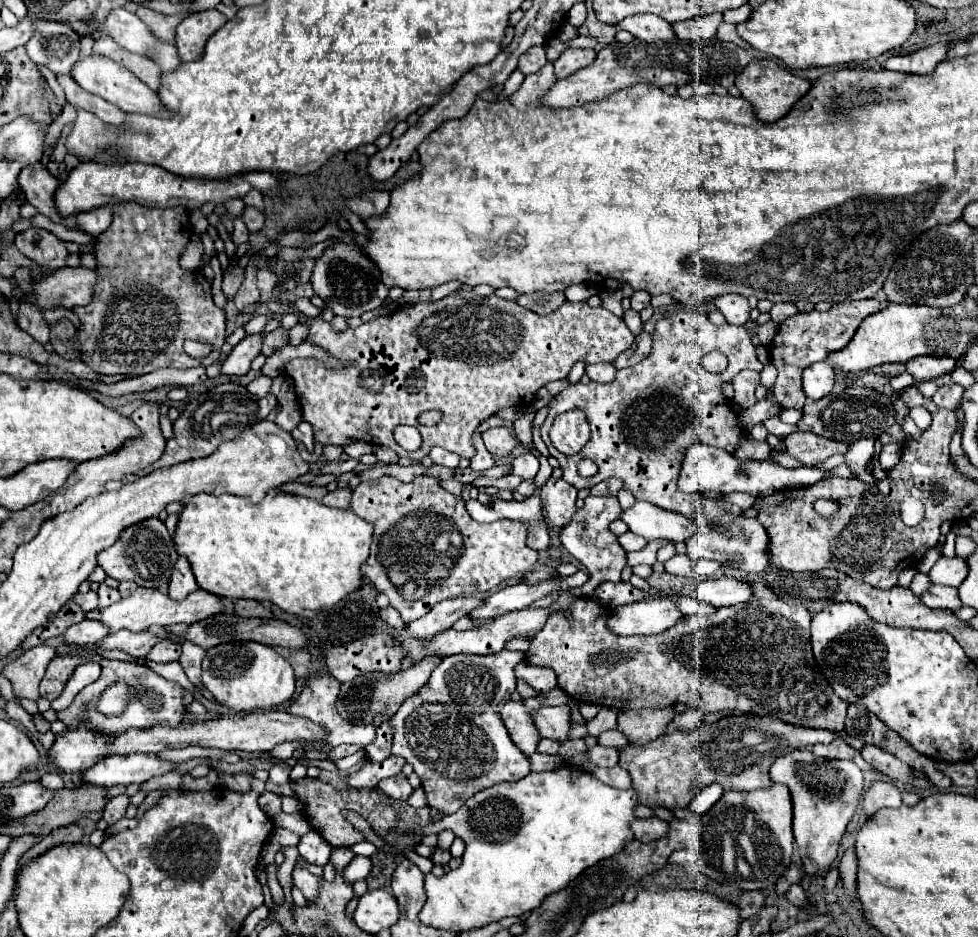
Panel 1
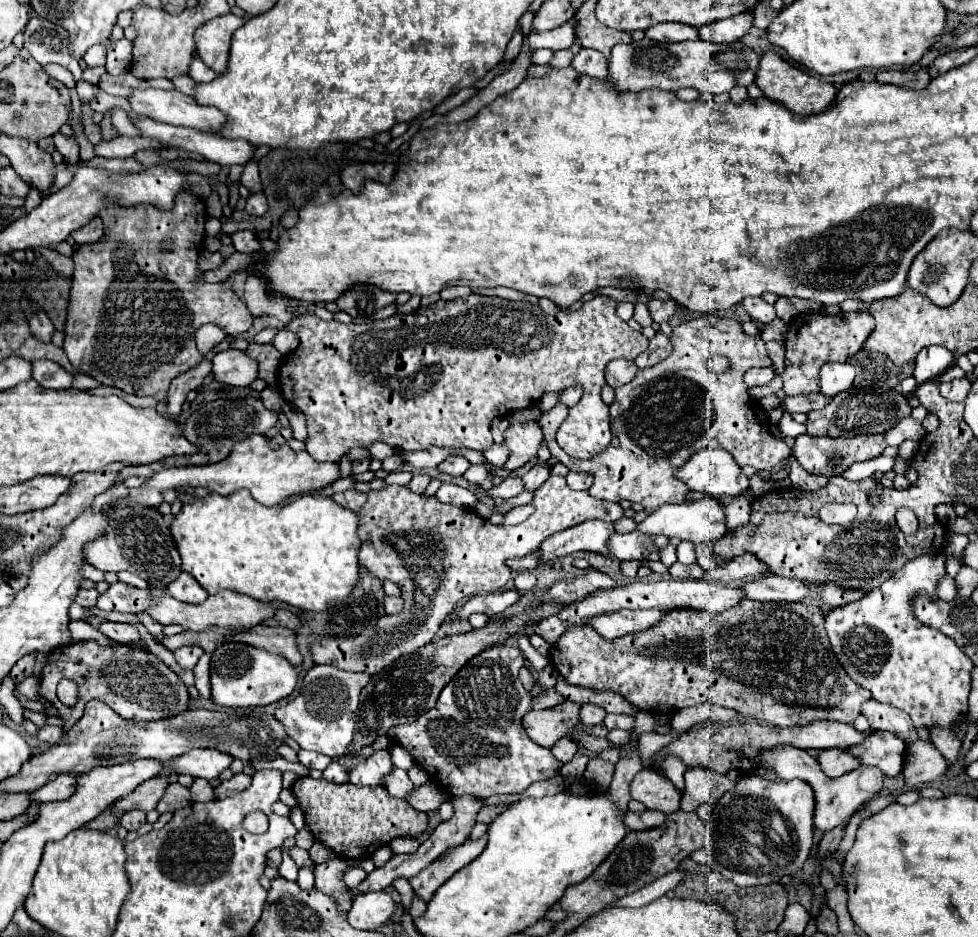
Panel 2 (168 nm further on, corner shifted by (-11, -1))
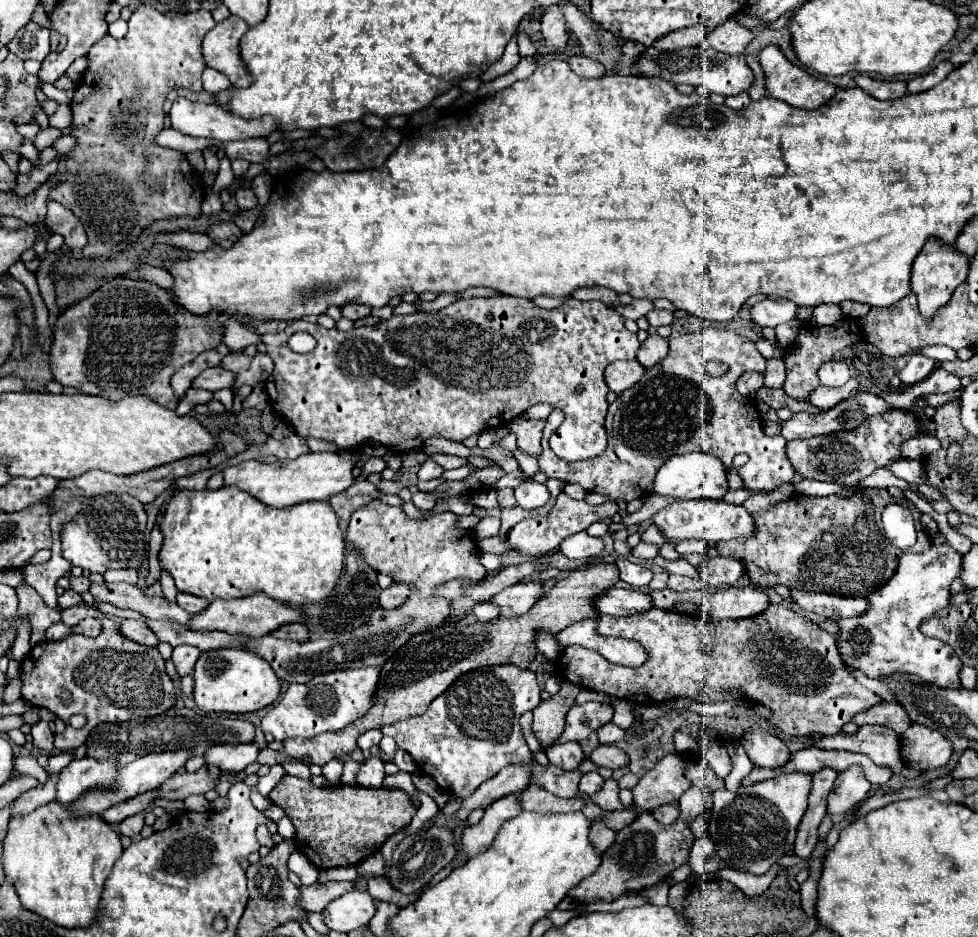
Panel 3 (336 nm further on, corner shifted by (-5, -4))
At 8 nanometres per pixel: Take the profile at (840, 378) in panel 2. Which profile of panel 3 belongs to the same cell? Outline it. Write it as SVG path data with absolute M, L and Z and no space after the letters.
M828 361L820 367L818 377L824 387L840 387L850 379L850 371L848 365L842 361Z

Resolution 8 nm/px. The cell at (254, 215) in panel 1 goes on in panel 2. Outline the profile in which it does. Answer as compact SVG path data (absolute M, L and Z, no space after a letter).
M252 194L248 200L246 200L246 212L252 214L252 216L264 216L268 212L268 200L264 194Z

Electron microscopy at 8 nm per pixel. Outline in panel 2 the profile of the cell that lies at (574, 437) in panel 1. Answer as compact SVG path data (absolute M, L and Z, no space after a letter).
M470 294L466 298L456 298L456 300L438 300L436 304L414 312L414 314L394 314L386 320L374 320L374 322L366 322L366 324L342 324L338 320L322 320L316 314L302 314L290 320L290 324L286 326L288 330L296 332L300 336L300 346L284 358L282 368L278 372L278 388L284 396L284 400L292 402L296 408L300 408L306 416L306 426L308 426L308 438L306 438L306 450L308 454L316 460L316 462L340 462L340 458L350 450L350 448L370 448L374 442L384 442L388 446L392 446L394 450L426 450L428 446L438 446L438 448L448 448L448 450L460 450L460 448L470 448L470 450L478 450L484 452L486 448L490 448L492 436L490 436L490 422L496 416L504 416L510 410L518 410L518 408L526 408L532 406L540 400L540 396L544 392L552 392L552 390L564 390L568 386L576 386L580 384L584 388L584 394L580 401L569 409L566 419L561 424L556 433L556 441L558 446L574 456L574 458L592 458L598 452L602 452L608 444L610 444L610 418L608 418L608 406L602 402L600 398L600 388L606 384L604 382L604 368L610 360L614 358L626 358L626 360L634 360L638 354L642 354L648 348L648 340L644 338L642 332L632 330L622 318L616 316L614 312L616 302L608 296L596 296L588 302L584 302L578 310L574 312L560 312L560 314L546 314L544 310L540 310L538 306L530 308L530 304L524 302L510 302L504 298L494 298L494 296L480 296L480 294Z

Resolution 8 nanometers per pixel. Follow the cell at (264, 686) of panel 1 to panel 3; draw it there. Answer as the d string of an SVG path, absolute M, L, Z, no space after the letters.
M214 649L200 655L194 667L194 701L206 713L250 713L276 701L280 679L272 667L246 649Z

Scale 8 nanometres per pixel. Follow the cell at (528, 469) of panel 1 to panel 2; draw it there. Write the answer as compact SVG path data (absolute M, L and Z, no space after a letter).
M544 464L544 466L534 466L532 470L528 470L526 474L524 474L524 486L526 486L526 490L530 490L530 492L534 492L538 486L542 486L544 482L546 482L546 478L550 476L550 468Z

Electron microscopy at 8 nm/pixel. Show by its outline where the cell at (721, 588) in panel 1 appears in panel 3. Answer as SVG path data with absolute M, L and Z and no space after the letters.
M792 589L792 603L808 613L818 613L834 621L844 617L858 617L868 609L866 599L848 599L826 593L806 593L800 589Z

